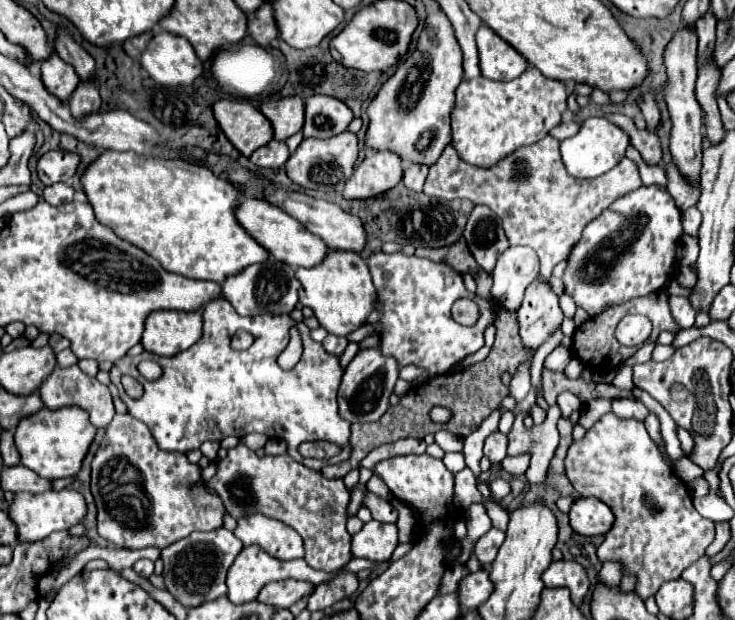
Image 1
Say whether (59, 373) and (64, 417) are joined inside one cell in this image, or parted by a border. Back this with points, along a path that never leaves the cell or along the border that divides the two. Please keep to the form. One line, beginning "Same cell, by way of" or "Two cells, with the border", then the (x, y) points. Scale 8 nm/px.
Two cells, with the border (45, 407), (56, 410), (63, 406), (80, 406), (89, 413), (89, 420), (98, 429)

